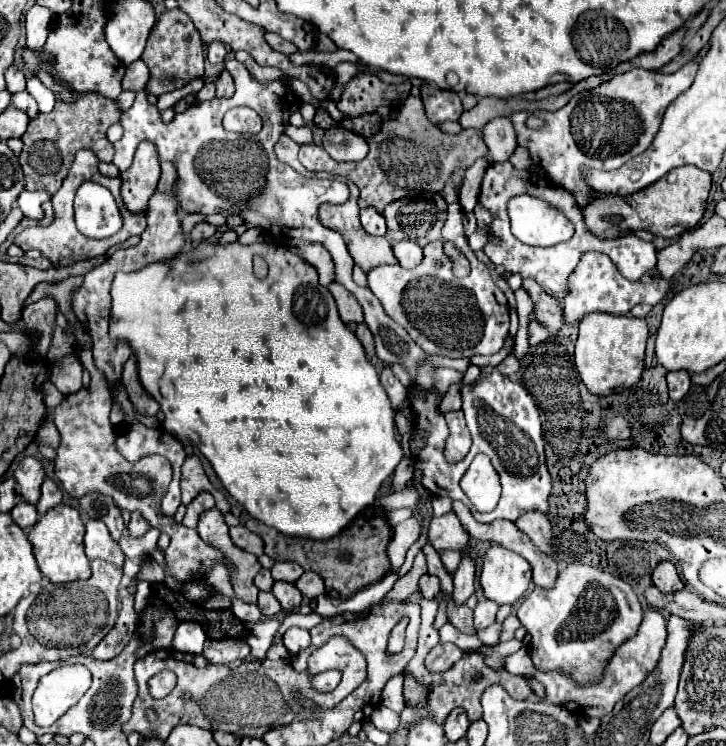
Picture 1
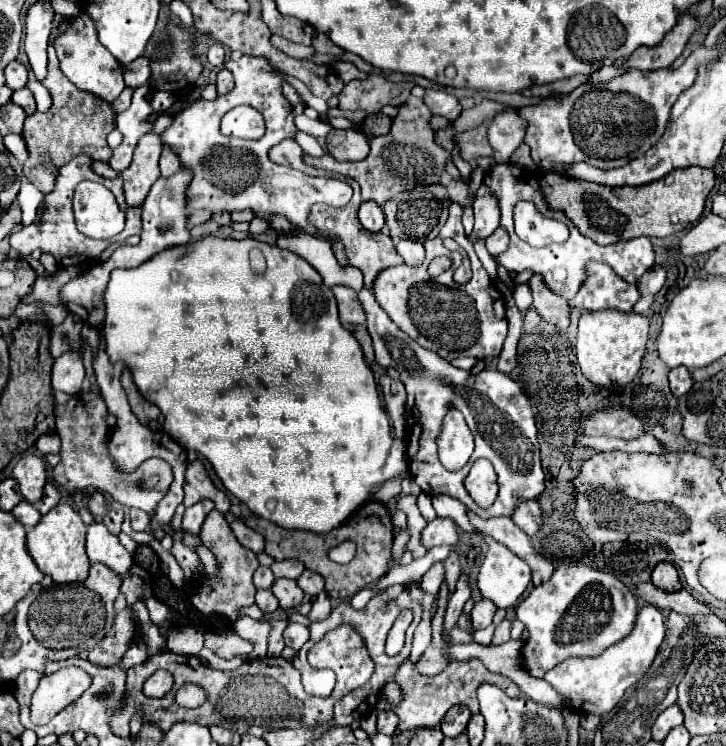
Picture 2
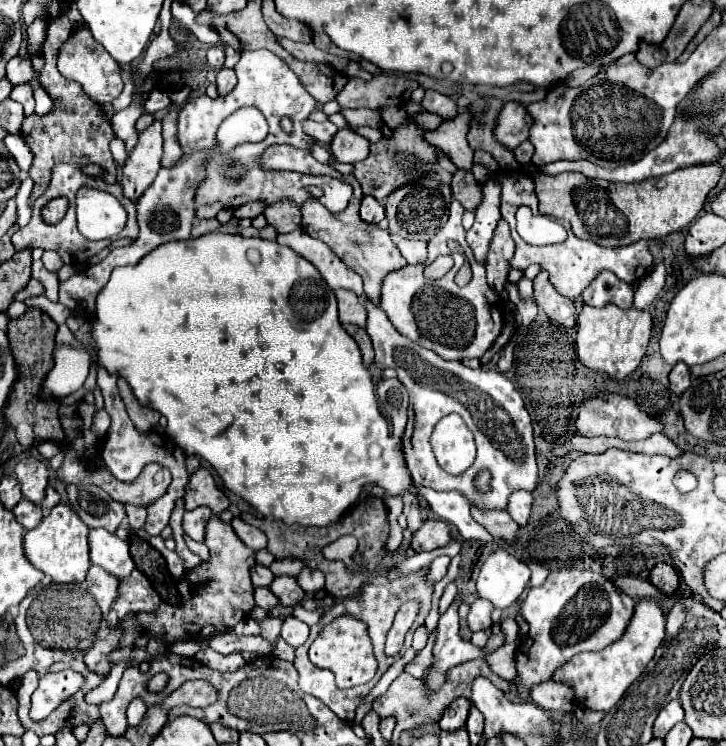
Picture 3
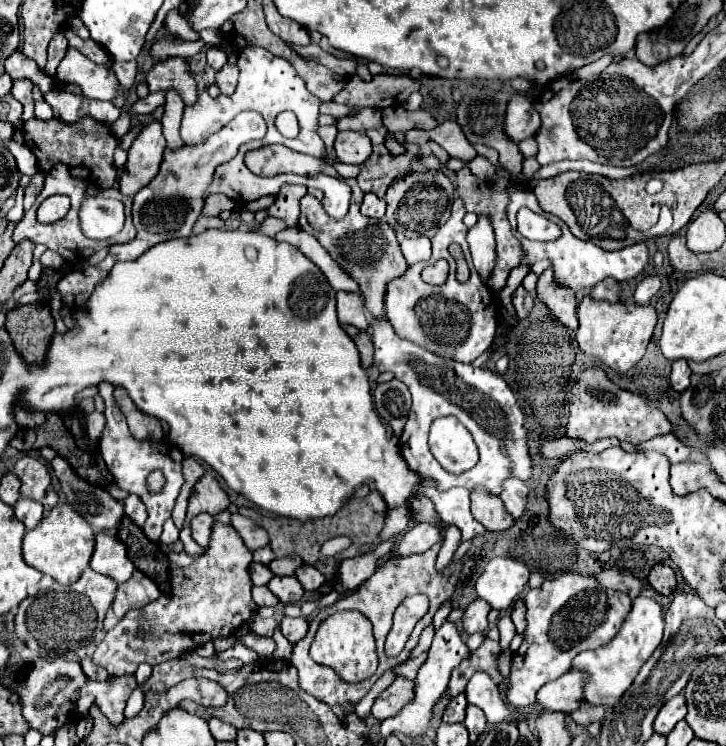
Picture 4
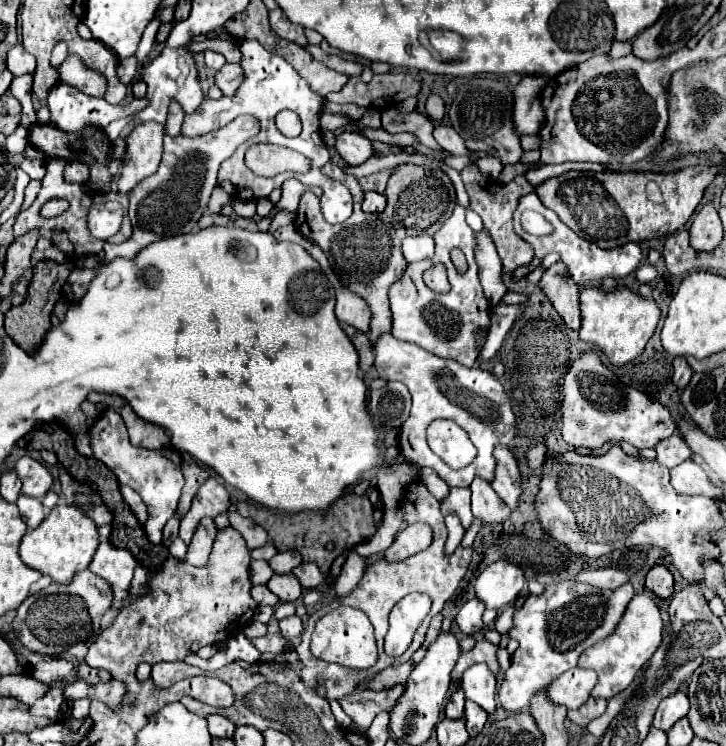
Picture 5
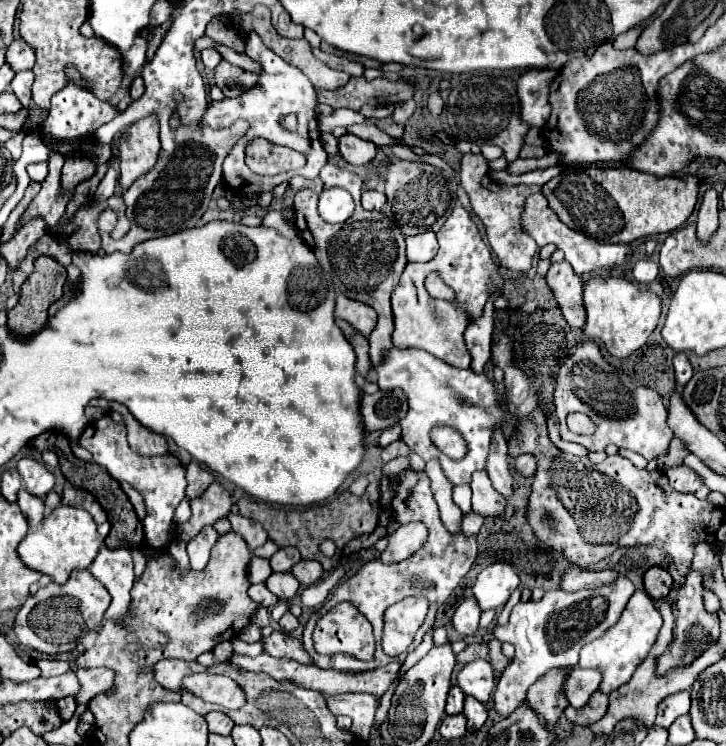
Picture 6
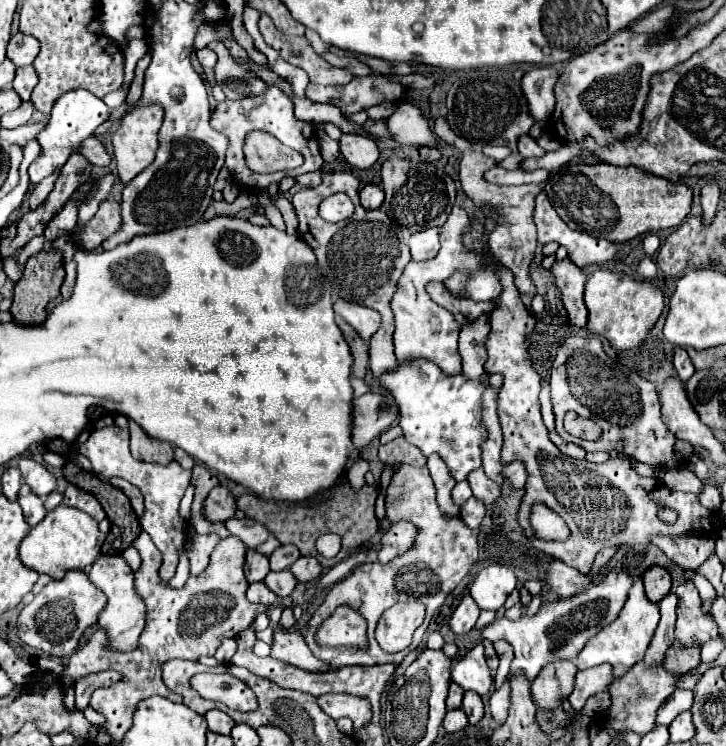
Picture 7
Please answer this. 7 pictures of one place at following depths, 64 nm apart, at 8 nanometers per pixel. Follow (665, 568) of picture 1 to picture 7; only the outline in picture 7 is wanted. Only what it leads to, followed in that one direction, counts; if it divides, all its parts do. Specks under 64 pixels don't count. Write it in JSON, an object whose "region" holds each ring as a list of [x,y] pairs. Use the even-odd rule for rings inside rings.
{"region":[[[652,566],[644,572],[644,590],[650,602],[658,602],[662,600],[668,592],[670,592],[670,574],[660,568],[660,566]]]}

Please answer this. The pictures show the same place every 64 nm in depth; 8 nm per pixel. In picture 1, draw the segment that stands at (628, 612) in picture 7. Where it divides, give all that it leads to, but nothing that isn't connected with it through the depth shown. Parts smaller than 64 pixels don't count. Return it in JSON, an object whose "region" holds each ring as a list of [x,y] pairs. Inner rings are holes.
{"region":[[[646,610],[638,634],[634,638],[630,638],[628,642],[624,642],[622,646],[618,646],[616,656],[612,656],[612,660],[608,662],[604,678],[594,686],[576,686],[568,676],[562,676],[560,672],[546,672],[546,674],[536,672],[526,648],[520,648],[514,656],[508,656],[508,660],[504,660],[504,668],[510,674],[522,674],[522,676],[536,678],[538,682],[542,682],[548,702],[566,706],[570,712],[580,714],[580,716],[584,714],[590,718],[602,718],[602,716],[610,714],[612,708],[616,706],[616,702],[620,702],[634,686],[640,686],[646,680],[646,676],[658,666],[664,644],[666,644],[666,620],[662,618],[660,612]]]}

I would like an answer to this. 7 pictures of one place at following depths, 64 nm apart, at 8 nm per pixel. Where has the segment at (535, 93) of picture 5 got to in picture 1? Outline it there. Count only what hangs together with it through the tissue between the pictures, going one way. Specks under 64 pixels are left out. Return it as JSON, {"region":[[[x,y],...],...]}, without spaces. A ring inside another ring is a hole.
{"region":[[[494,118],[484,128],[484,142],[488,146],[486,160],[490,164],[506,162],[516,148],[516,132],[508,118]]]}

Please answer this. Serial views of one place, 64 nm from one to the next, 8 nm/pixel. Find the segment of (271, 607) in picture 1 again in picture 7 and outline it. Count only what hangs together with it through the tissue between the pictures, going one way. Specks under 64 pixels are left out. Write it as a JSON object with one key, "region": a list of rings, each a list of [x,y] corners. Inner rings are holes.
{"region":[[[264,582],[250,584],[246,596],[248,596],[250,602],[260,602],[260,604],[266,604],[266,606],[272,606],[278,600],[278,596],[272,590],[268,590],[268,586]]]}

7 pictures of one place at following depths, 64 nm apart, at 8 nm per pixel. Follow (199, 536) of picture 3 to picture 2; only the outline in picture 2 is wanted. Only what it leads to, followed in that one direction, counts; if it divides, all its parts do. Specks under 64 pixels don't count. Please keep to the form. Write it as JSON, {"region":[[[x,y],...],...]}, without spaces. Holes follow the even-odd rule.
{"region":[[[200,500],[196,502],[194,506],[186,508],[184,512],[184,520],[182,520],[182,528],[190,534],[198,534],[200,532],[200,526],[204,522],[204,516],[214,508],[212,500]]]}

